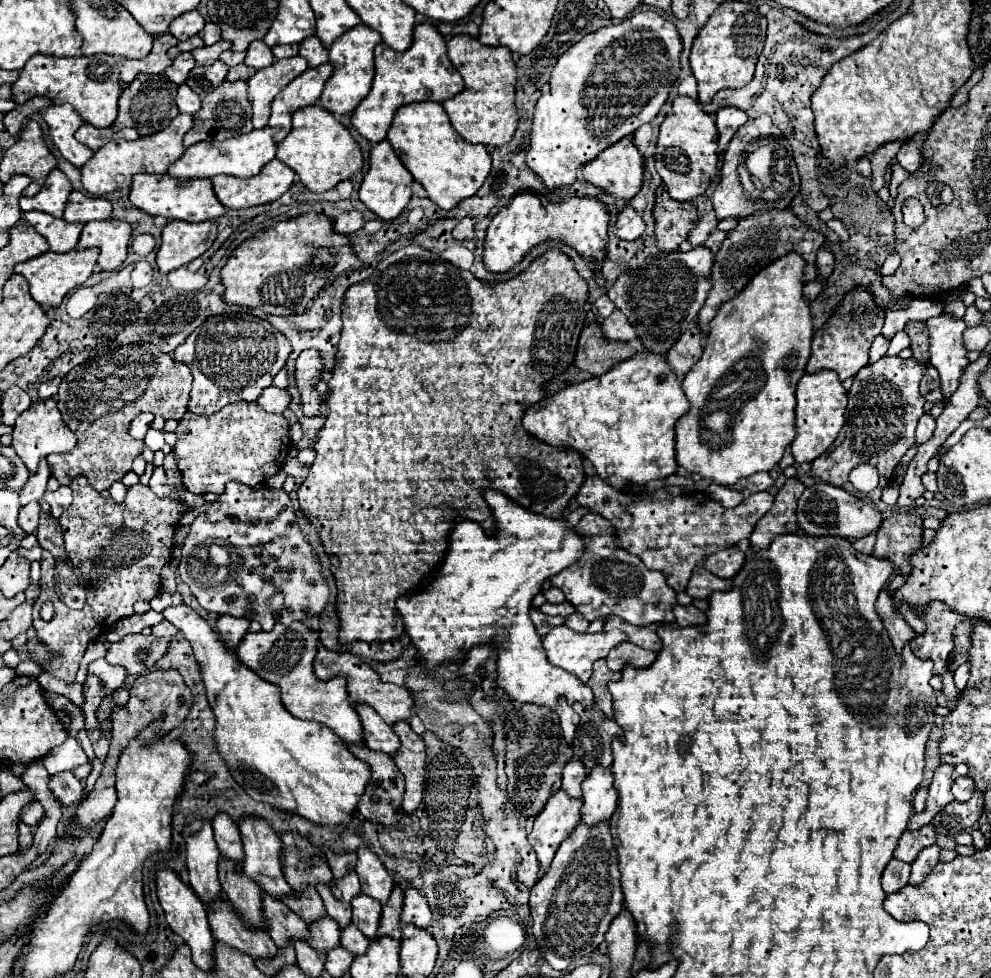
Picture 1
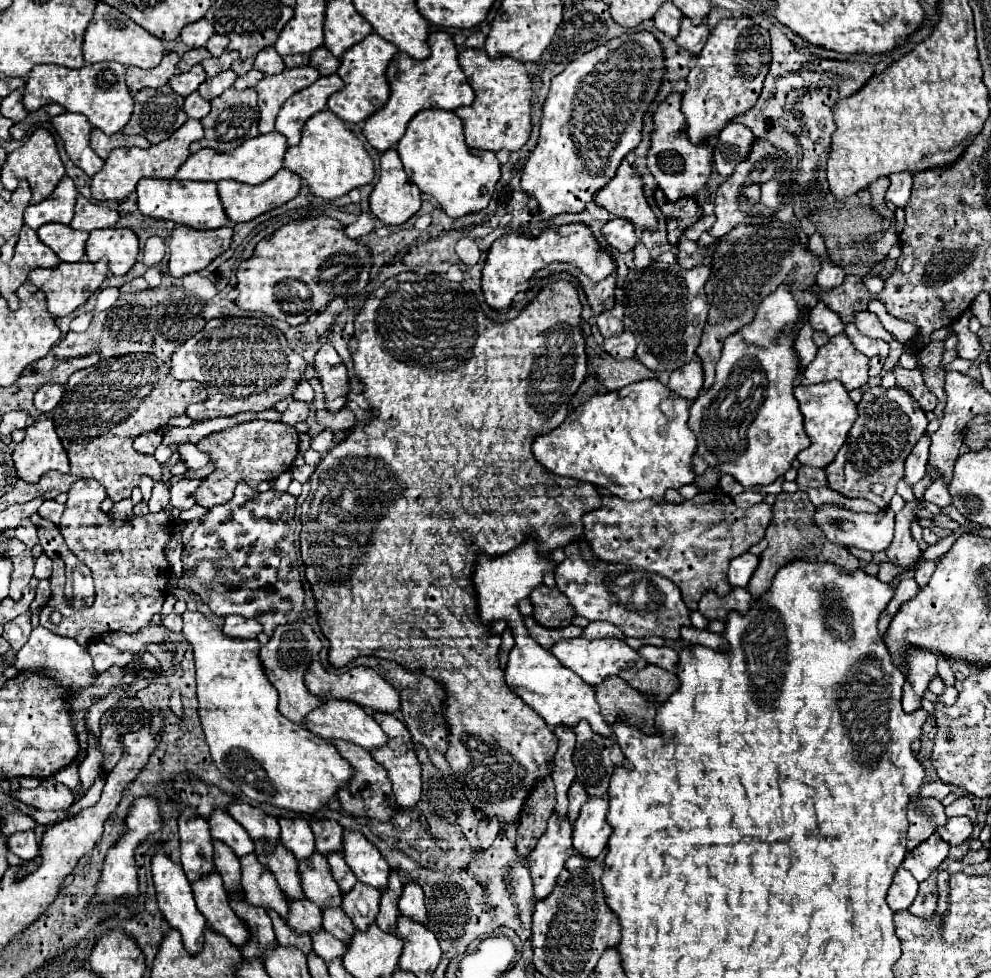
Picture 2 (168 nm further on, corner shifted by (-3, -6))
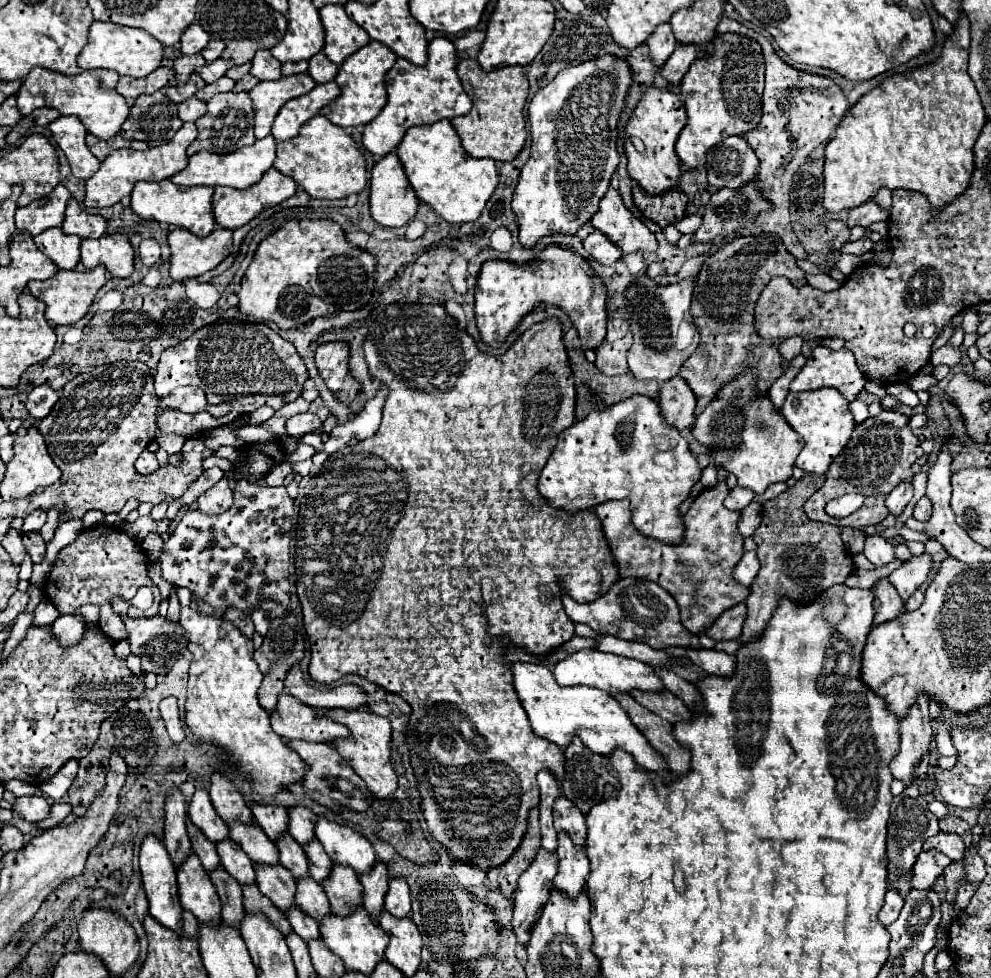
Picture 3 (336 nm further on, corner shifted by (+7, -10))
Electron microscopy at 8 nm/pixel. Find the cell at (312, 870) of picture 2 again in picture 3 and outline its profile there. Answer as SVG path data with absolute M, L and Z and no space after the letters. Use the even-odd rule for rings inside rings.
M284 835L284 839L278 839L276 845L280 853L280 865L284 865L296 881L302 877L308 877L308 857L304 847L296 843L296 839L292 839L290 835Z

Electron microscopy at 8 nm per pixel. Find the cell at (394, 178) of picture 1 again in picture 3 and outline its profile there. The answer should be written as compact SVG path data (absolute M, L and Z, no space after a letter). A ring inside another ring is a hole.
M396 153L384 155L374 165L372 177L370 177L370 215L372 219L382 227L402 227L414 219L416 209L418 209L418 197L402 171L398 155Z

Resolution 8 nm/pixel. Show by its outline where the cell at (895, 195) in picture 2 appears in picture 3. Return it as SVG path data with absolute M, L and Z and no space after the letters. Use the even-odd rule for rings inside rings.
M862 203L860 207L854 207L848 215L848 227L854 227L854 225L862 225L862 227L868 227L876 221L886 221L890 217L890 211L880 207L878 203Z

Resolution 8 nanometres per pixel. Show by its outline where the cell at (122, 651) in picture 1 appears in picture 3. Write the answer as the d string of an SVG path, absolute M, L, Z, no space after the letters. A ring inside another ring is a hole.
M164 617L128 619L126 631L132 655L142 659L146 673L166 675L186 651L186 631L180 623L168 623Z

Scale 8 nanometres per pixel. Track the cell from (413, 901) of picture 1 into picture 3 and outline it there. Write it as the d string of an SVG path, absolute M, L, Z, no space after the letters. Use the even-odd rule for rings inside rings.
M402 877L390 879L390 889L384 899L384 907L394 917L408 917L410 915L410 889Z

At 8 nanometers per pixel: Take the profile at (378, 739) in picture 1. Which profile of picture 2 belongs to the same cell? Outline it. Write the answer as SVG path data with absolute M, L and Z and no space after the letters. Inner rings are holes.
M324 699L320 703L320 707L312 709L306 717L306 729L312 731L314 735L322 737L322 739L342 739L342 741L350 741L356 743L364 749L374 749L374 747L382 747L388 743L384 731L378 727L378 723L372 719L370 713L366 713L362 707L350 703L350 701L338 701L338 699Z

